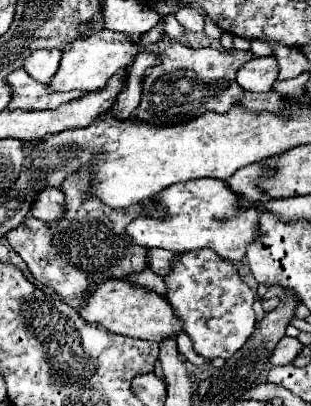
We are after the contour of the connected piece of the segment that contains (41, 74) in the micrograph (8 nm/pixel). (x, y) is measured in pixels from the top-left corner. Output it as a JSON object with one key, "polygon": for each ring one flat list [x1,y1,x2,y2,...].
{"polygon":[[51,48,51,50,35,50,25,62,23,62,23,70,33,76,37,82,47,84,49,76,53,76,53,72,57,72,57,64,61,60,61,50]]}

